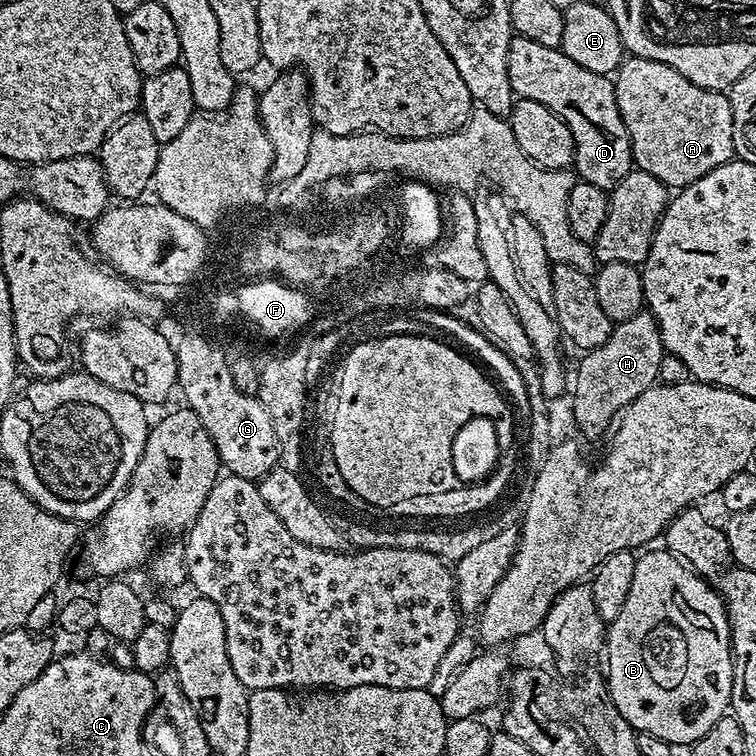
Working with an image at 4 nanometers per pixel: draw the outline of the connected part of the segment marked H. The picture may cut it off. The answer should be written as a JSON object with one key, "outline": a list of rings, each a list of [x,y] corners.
{"outline":[[[642,310],[634,318],[619,321],[601,348],[589,348],[581,355],[584,357],[576,368],[576,376],[574,372],[572,416],[577,426],[592,440],[607,433],[634,398],[659,381],[664,355],[660,327],[651,312]]]}

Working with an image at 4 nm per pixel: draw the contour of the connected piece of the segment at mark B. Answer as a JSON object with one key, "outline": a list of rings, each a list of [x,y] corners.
{"outline":[[[667,550],[659,551],[645,551],[636,556],[634,579],[630,582],[630,594],[626,594],[622,614],[607,625],[606,683],[614,706],[637,732],[654,734],[654,738],[662,738],[673,746],[691,746],[729,711],[732,639],[728,615],[719,594],[684,561]]]}

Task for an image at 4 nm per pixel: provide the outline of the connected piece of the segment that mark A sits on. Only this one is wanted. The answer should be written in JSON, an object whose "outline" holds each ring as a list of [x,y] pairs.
{"outline":[[[629,55],[614,73],[616,101],[626,122],[635,167],[679,190],[698,182],[734,156],[732,101],[723,91],[703,88],[662,62]]]}

